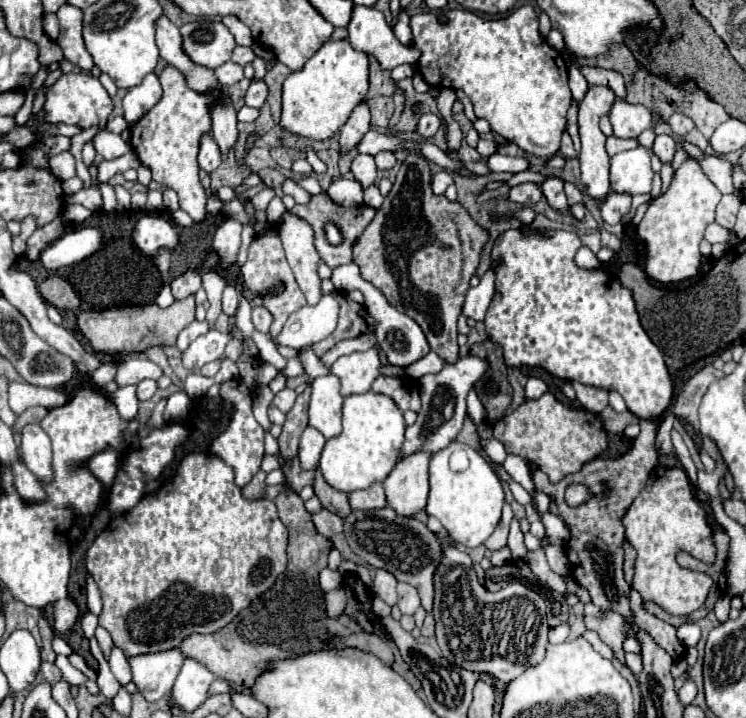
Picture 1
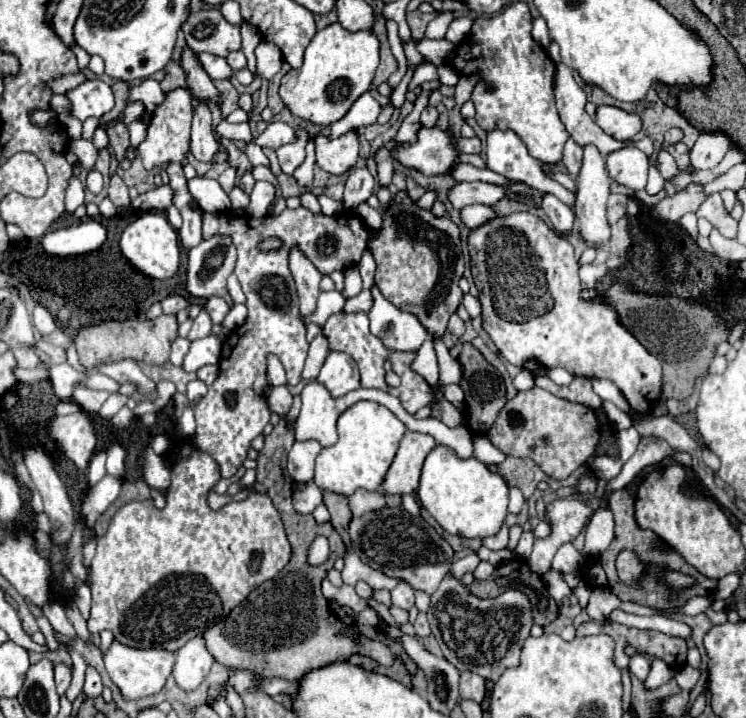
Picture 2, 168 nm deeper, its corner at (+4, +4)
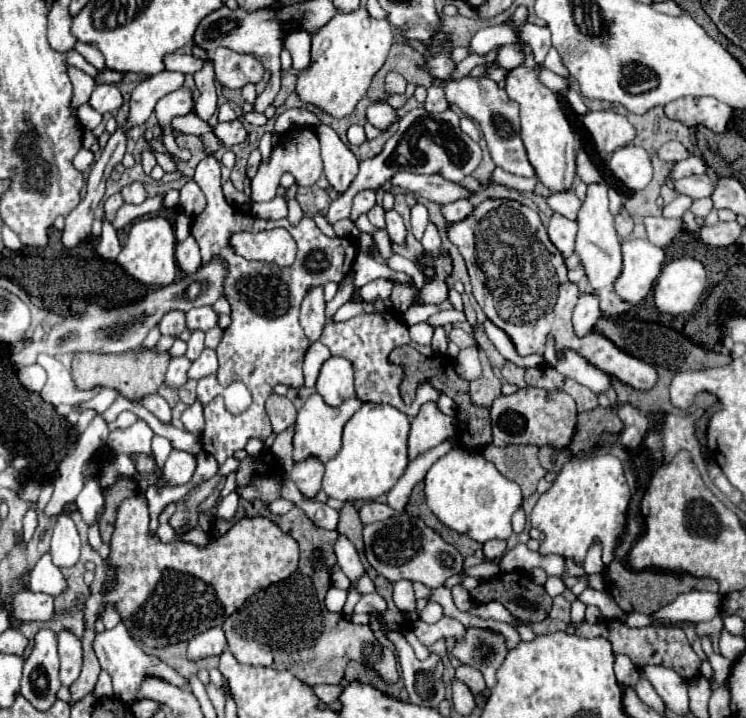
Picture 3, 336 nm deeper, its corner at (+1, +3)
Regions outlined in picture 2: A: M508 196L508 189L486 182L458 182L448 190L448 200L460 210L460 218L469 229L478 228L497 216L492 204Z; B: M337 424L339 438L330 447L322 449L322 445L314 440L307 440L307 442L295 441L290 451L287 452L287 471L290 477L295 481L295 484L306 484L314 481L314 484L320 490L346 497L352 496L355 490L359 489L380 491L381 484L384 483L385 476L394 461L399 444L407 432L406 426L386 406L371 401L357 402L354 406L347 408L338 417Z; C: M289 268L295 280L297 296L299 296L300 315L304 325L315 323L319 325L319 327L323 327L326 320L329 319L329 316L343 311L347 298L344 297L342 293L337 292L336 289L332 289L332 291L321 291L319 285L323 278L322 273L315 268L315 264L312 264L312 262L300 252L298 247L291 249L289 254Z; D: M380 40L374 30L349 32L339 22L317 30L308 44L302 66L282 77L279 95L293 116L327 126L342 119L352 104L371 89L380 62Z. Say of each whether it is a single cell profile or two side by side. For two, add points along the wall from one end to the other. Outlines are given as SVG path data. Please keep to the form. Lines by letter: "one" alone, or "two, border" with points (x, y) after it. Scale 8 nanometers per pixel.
A: two, border (491, 206), (483, 203), (469, 203), (459, 209)
B: two, border (323, 449), (314, 460), (313, 480)
C: two, border (321, 291), (314, 310), (308, 315), (301, 317)
D: one

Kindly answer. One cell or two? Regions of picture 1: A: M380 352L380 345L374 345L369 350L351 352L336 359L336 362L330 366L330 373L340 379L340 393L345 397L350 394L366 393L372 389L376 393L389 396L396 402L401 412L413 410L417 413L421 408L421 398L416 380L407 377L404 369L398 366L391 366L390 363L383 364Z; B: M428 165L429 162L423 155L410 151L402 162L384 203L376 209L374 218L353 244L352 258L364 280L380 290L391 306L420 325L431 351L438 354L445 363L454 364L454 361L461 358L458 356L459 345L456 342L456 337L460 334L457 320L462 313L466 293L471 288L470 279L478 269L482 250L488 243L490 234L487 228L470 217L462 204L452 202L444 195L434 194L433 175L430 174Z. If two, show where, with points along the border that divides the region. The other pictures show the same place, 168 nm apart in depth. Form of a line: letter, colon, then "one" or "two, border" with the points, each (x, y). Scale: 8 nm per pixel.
A: two, border (404, 375), (380, 375), (373, 382), (371, 388)
B: one

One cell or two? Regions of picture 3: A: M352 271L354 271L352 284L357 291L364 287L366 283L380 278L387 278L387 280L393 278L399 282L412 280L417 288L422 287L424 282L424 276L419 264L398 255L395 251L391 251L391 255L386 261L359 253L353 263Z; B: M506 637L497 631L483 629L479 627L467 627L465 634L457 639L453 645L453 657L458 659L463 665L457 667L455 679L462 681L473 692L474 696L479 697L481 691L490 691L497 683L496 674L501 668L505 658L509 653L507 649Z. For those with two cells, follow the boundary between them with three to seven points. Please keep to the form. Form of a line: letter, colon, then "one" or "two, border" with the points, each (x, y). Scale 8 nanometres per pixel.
A: two, border (385, 261), (391, 268), (406, 273), (412, 279)
B: two, border (463, 664), (473, 666), (482, 674), (487, 690)

